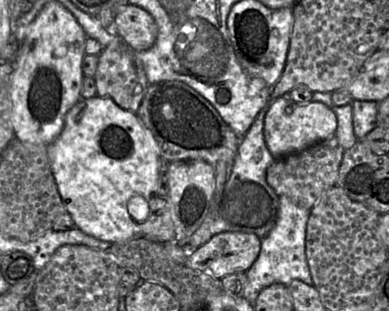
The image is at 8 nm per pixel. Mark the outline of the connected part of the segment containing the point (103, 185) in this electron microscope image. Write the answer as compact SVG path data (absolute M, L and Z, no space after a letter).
M81 98L66 114L59 137L48 145L48 155L59 195L76 228L110 243L143 237L141 223L150 215L149 200L157 190L159 155L136 113L120 108L111 98Z

